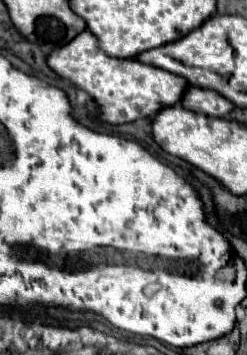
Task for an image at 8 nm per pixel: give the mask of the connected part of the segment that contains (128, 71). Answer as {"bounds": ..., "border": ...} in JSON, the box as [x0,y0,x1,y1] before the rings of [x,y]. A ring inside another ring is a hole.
{"bounds":[48,30,188,124],"border":[[[84,30],[70,44],[56,48],[48,56],[48,64],[62,78],[86,90],[102,108],[102,120],[108,124],[128,124],[140,118],[152,118],[166,106],[180,102],[180,94],[188,90],[188,82],[182,76],[164,72],[150,64],[142,64],[132,58],[112,58],[98,46],[98,38]]]}

